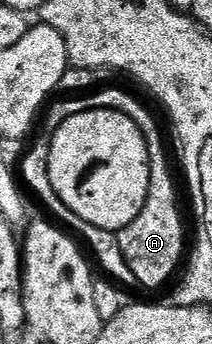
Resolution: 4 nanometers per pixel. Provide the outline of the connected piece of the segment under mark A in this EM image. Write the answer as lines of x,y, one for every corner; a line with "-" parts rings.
150,162
150,183
144,208
132,224
117,231
120,252
132,272
135,283
154,290
162,286
174,274
182,258
182,245
186,242
186,230
182,227
182,214
178,211
178,190
174,187
172,170
162,170
158,162

